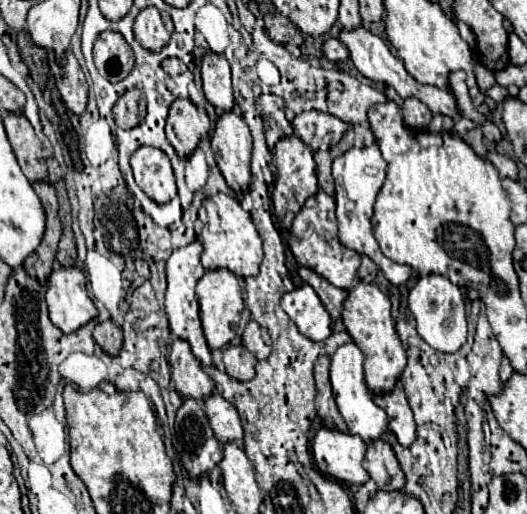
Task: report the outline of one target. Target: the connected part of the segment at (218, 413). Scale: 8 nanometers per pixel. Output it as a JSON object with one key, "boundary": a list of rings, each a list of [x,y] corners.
{"boundary":[[[213,393],[205,399],[205,415],[211,423],[211,429],[219,443],[231,443],[231,441],[243,441],[243,427],[239,421],[237,409],[225,401],[221,395]]]}

